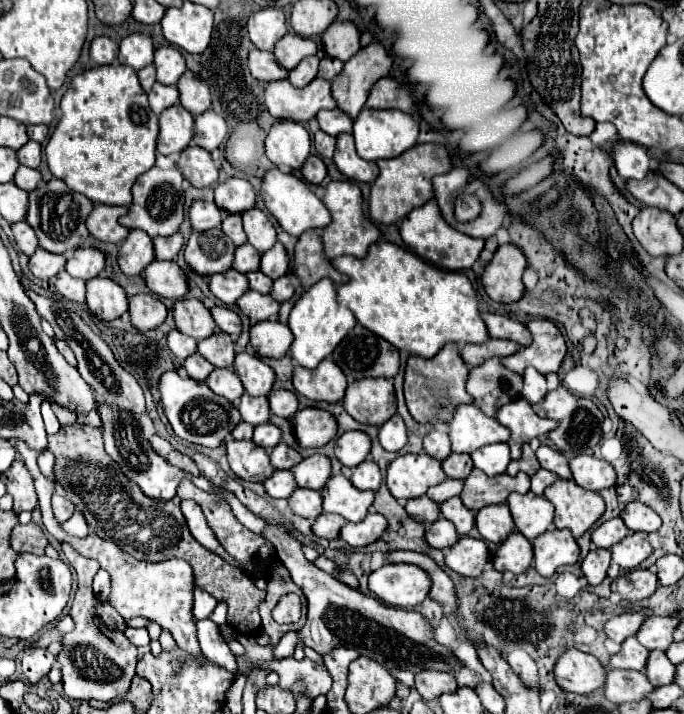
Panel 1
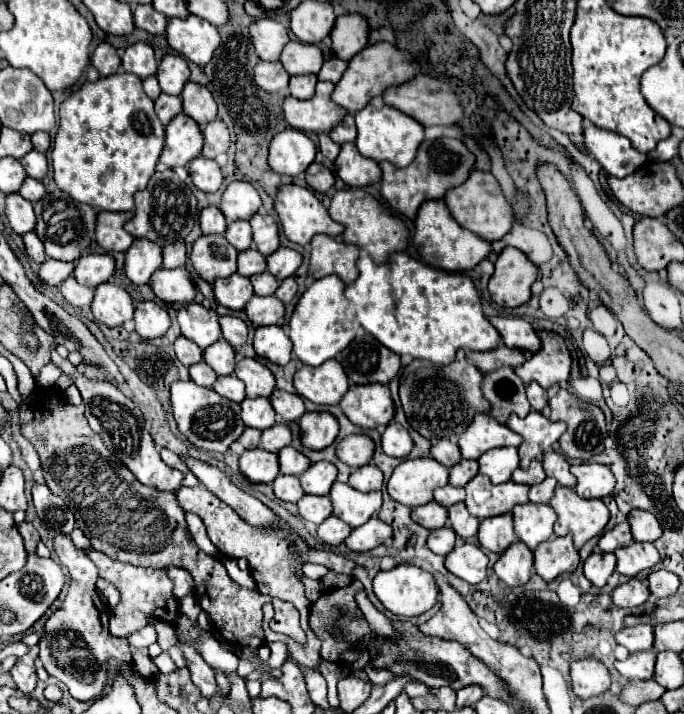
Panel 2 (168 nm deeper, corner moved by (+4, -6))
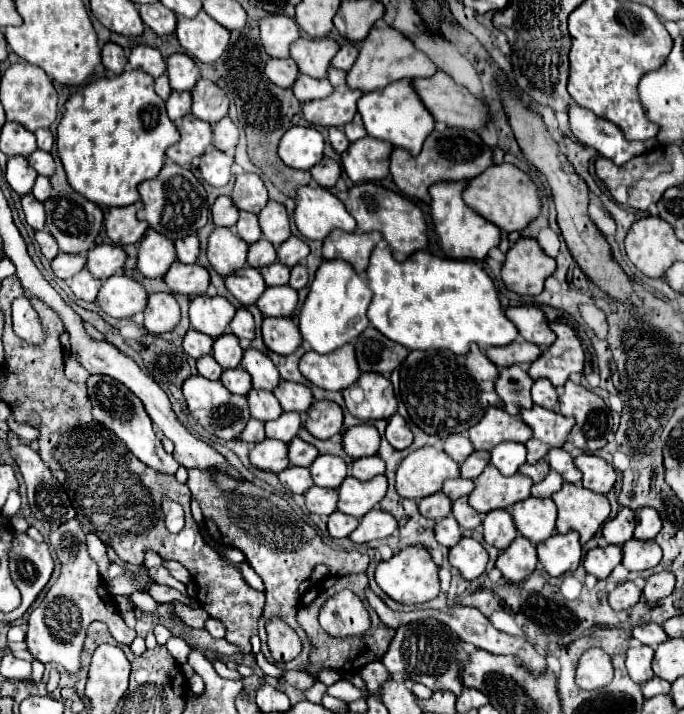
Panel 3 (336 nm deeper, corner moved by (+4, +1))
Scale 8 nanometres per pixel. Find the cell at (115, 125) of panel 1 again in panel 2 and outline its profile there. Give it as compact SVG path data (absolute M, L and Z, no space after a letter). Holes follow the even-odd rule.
M119 72L97 82L85 82L75 94L71 94L59 108L59 130L53 142L53 178L57 186L83 204L91 204L95 210L127 212L133 210L133 194L143 190L149 178L155 174L155 164L163 150L165 126L155 114L153 100L143 92L141 78L135 74Z

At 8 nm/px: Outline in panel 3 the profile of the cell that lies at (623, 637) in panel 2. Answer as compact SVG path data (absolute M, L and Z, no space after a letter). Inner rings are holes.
M643 623L643 625L635 627L631 635L633 635L637 641L641 641L643 645L649 645L649 647L653 647L653 649L655 649L659 643L667 641L667 633L665 633L663 627L657 625L657 623Z

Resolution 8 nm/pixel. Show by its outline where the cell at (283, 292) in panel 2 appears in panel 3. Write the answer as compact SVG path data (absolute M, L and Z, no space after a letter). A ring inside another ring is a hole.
M295 265L291 269L291 279L289 279L289 287L293 289L303 289L307 285L307 267L305 265Z

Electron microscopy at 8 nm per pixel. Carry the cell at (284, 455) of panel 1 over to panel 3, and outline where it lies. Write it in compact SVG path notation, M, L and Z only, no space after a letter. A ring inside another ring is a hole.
M295 437L295 439L289 443L289 461L291 461L291 465L309 467L311 461L313 461L317 455L319 455L319 451L317 451L313 445L301 441L299 437Z

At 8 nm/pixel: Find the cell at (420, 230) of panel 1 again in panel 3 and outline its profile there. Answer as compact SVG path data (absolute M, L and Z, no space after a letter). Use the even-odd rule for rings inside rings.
M467 181L457 183L437 183L429 189L431 195L431 221L441 245L441 251L449 259L475 259L481 261L487 257L489 249L499 245L501 231L493 227L489 221L473 213L461 199L461 191Z

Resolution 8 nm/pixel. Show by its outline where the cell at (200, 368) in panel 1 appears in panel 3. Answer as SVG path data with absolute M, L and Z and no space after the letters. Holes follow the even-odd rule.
M205 355L205 357L201 357L201 359L197 359L197 371L199 371L199 375L203 375L205 379L219 379L219 375L223 373L223 369L221 369L221 365L213 359L213 355Z

